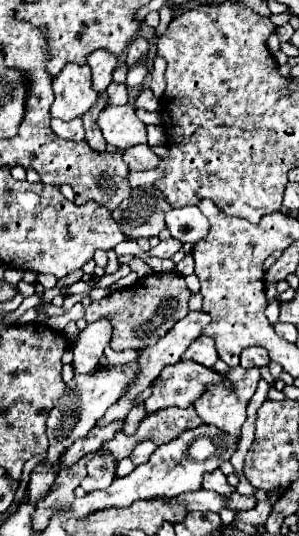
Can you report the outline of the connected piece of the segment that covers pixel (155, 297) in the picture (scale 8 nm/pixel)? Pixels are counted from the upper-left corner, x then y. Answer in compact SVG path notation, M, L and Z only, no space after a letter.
M177 271L171 273L149 273L145 277L141 277L135 285L121 289L121 291L113 291L109 297L101 299L101 301L93 301L87 309L85 309L85 319L91 321L99 321L103 317L107 317L113 325L113 337L111 337L111 349L113 351L125 351L129 347L145 347L149 333L157 331L157 333L167 333L179 319L183 319L189 311L187 311L187 301L189 301L191 293L183 281L183 277Z

